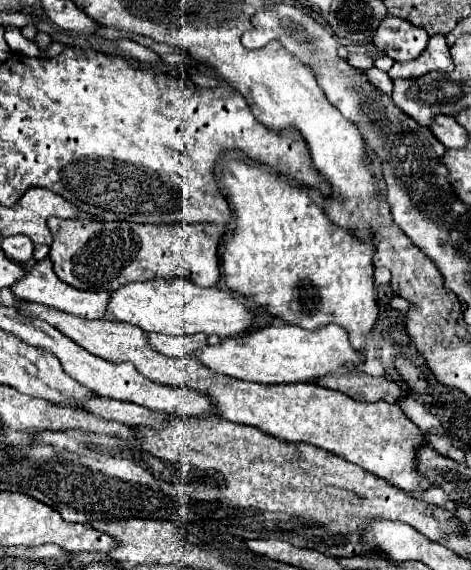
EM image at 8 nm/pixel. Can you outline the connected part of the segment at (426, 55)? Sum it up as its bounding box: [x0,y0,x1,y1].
[389,35,453,79]

